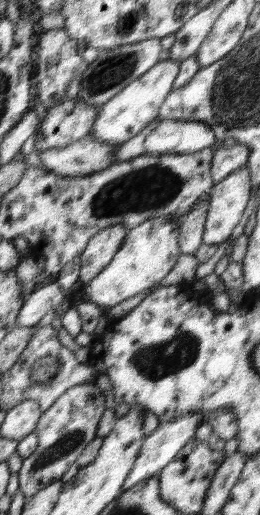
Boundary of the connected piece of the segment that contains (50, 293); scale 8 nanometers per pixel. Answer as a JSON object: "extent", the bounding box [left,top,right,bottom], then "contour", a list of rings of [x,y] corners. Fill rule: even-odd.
{"extent":[18,281,70,326],"contour":[[[57,281],[34,291],[19,314],[18,326],[38,326],[39,322],[43,320],[43,316],[47,316],[51,310],[59,308],[59,304],[63,304],[70,293],[61,288]]]}

